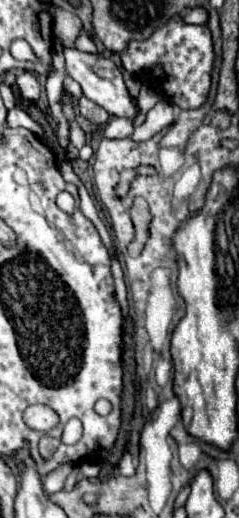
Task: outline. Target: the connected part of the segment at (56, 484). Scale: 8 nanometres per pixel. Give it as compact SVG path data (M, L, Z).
M60 464L56 470L52 470L52 472L44 478L44 490L46 490L48 494L54 494L54 492L62 490L62 488L64 488L64 482L66 482L66 478L68 478L68 474L70 474L72 470L74 470L72 464Z

